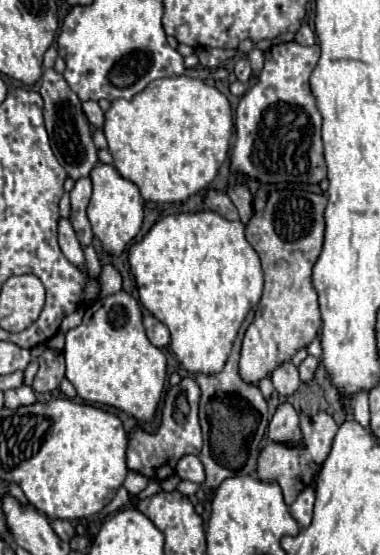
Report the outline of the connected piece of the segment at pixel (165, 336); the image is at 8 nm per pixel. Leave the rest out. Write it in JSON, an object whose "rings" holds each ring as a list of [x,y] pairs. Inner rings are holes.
{"rings":[[[146,315],[144,317],[144,327],[146,327],[146,335],[150,339],[152,345],[156,347],[164,347],[170,343],[170,331],[164,323],[160,323],[154,315]]]}

